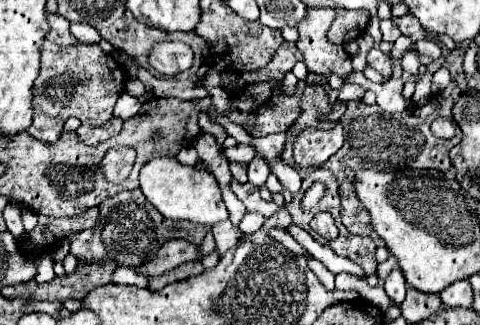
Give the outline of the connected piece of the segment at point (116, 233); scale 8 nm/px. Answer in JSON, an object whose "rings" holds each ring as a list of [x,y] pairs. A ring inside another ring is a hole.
{"rings":[[[140,189],[122,191],[114,197],[108,197],[100,205],[100,217],[98,223],[92,229],[84,229],[80,233],[72,233],[68,237],[70,241],[70,255],[74,255],[78,261],[98,261],[98,259],[118,259],[120,265],[134,267],[138,263],[144,263],[146,257],[154,257],[154,251],[158,247],[172,239],[172,237],[186,237],[188,235],[178,229],[172,221],[164,219],[158,209],[154,209],[148,199],[144,199]]]}

